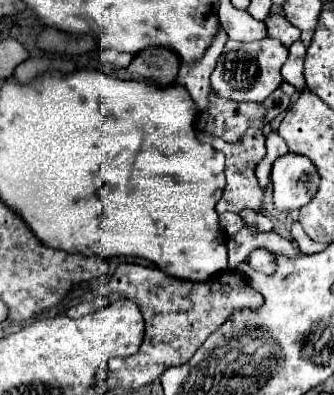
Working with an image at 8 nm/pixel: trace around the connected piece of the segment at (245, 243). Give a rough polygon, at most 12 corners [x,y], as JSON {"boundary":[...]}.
{"boundary":[[242,227],[228,235],[230,267],[240,265],[258,247],[274,253],[304,255],[274,231]]}

